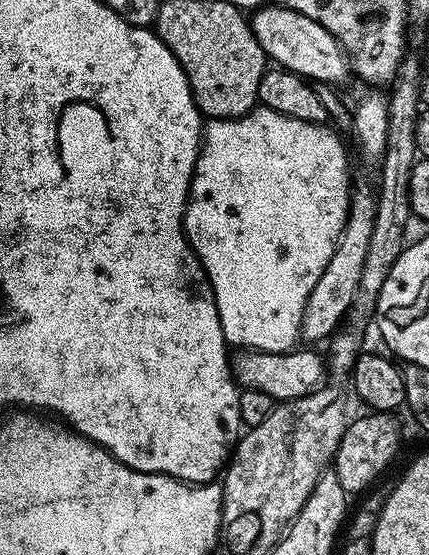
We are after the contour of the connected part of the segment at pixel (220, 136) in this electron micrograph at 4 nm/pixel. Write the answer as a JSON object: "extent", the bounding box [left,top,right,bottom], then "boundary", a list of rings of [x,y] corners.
{"extent":[184,107,352,353],"boundary":[[[261,107],[243,117],[205,122],[202,147],[190,180],[184,228],[214,289],[227,346],[288,353],[299,344],[308,295],[316,287],[316,279],[324,275],[324,267],[328,267],[346,226],[352,176],[341,140],[329,124],[308,123]]]}

